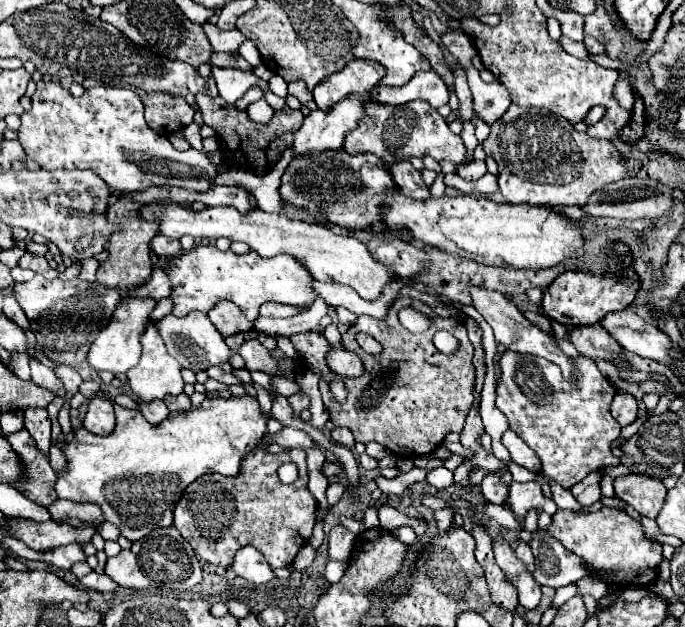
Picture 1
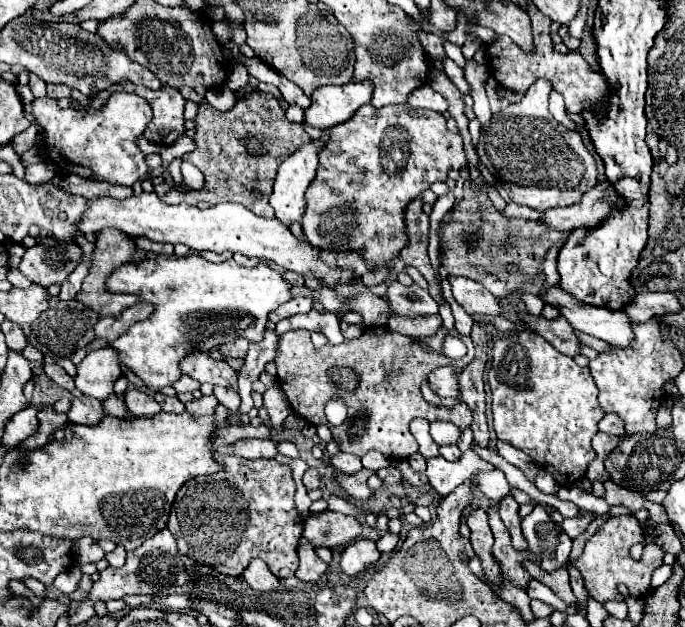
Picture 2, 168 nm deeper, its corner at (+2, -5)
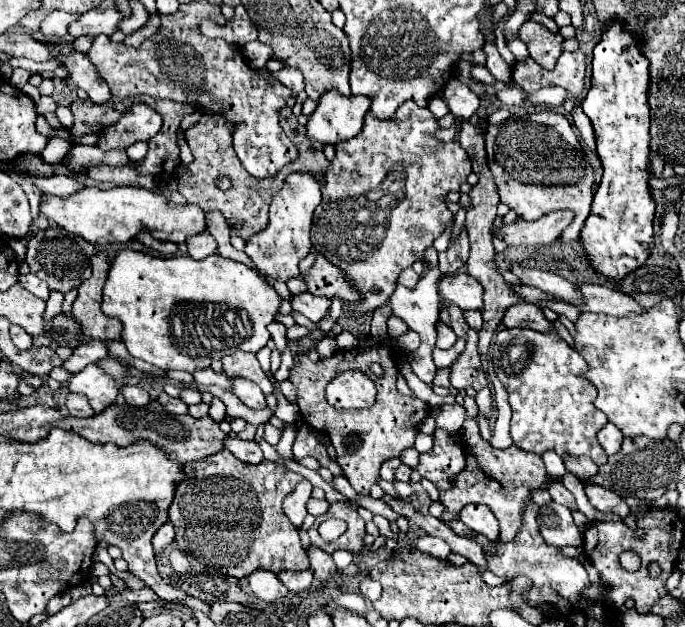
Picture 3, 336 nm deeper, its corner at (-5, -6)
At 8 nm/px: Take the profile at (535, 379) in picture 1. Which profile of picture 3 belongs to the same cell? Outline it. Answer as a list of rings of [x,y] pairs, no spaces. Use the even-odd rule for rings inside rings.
[[[505,328],[495,334],[491,356],[493,356],[495,376],[501,380],[501,384],[507,388],[507,394],[509,394],[509,404],[513,410],[511,438],[515,446],[535,454],[553,450],[561,458],[587,456],[597,466],[603,466],[607,462],[607,454],[597,442],[597,432],[607,424],[607,418],[601,410],[593,406],[593,398],[597,398],[597,390],[593,390],[593,384],[583,376],[585,370],[589,370],[589,366],[579,352],[575,352],[563,338],[557,338],[555,334],[541,334],[535,330],[521,330],[521,328]]]

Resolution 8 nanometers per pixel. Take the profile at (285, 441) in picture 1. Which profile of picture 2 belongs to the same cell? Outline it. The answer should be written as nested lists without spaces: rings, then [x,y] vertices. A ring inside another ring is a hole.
[[[240,439],[234,443],[234,455],[244,459],[274,459],[276,453],[274,439]]]

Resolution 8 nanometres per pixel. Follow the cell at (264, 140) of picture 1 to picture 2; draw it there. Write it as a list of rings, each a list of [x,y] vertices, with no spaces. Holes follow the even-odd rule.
[[[254,91],[246,95],[244,99],[240,99],[234,105],[234,109],[226,113],[214,109],[208,103],[200,103],[198,117],[196,117],[196,135],[194,135],[196,149],[186,153],[182,159],[194,163],[204,173],[204,179],[206,179],[204,189],[182,193],[174,189],[172,185],[156,185],[154,191],[158,197],[162,197],[162,201],[168,201],[168,203],[198,205],[200,201],[208,201],[216,205],[222,201],[234,201],[254,211],[260,217],[274,217],[268,197],[276,177],[276,169],[286,157],[290,157],[294,151],[298,151],[304,143],[310,143],[310,141],[312,141],[310,135],[304,131],[300,123],[290,123],[286,119],[282,105],[270,93]],[[244,135],[258,137],[266,149],[266,155],[250,157],[246,153],[246,147],[242,145]],[[254,191],[258,191],[260,197],[254,197]]]

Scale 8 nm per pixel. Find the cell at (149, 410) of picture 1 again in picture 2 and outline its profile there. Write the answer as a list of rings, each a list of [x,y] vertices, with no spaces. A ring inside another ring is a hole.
[[[128,389],[124,393],[124,401],[126,401],[130,413],[134,413],[134,417],[160,413],[160,405],[154,401],[154,397],[144,393],[144,391],[140,391],[140,389]]]

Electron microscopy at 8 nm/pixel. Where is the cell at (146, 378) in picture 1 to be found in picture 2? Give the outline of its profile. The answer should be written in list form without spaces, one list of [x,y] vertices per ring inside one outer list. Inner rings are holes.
[[[198,253],[120,265],[106,279],[106,291],[132,293],[154,305],[148,319],[134,323],[122,337],[110,343],[118,351],[120,361],[126,363],[150,391],[160,391],[178,381],[182,377],[180,361],[190,353],[208,353],[238,337],[262,341],[268,315],[292,297],[290,285],[268,265],[248,269],[234,259],[210,263]]]

